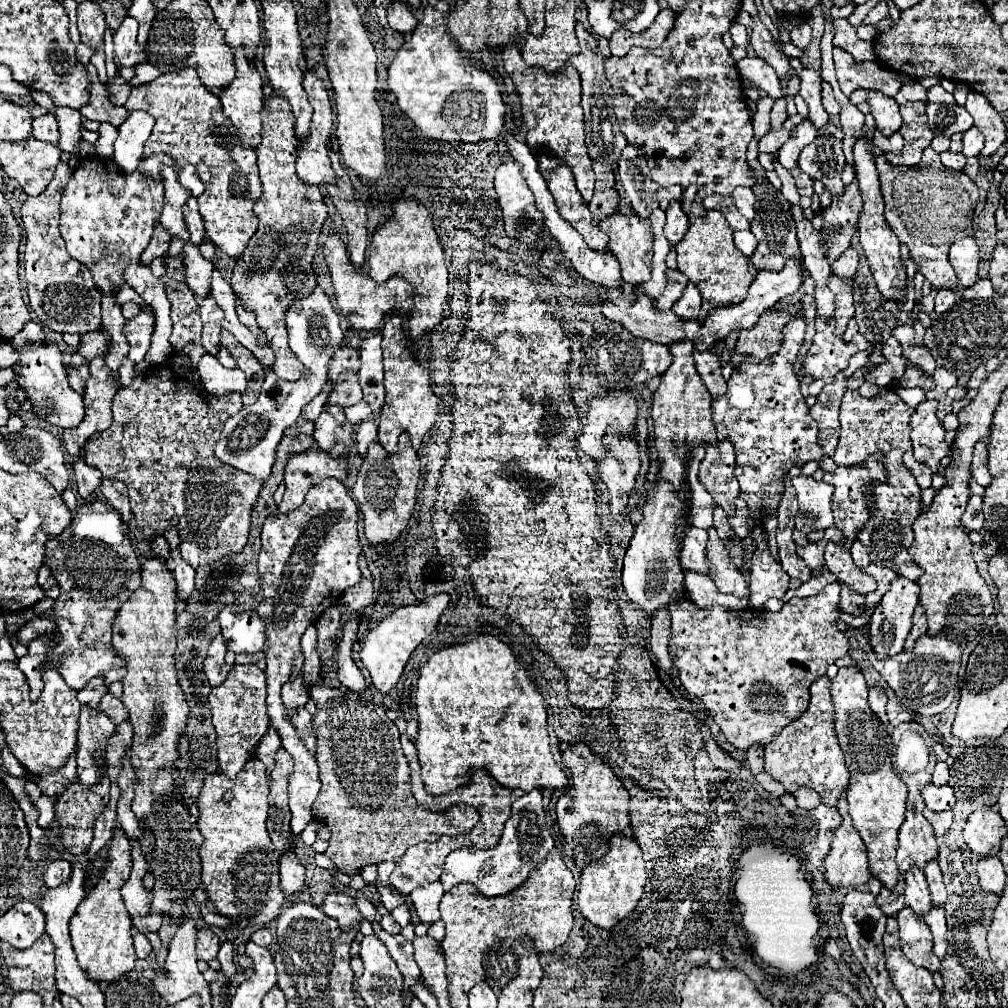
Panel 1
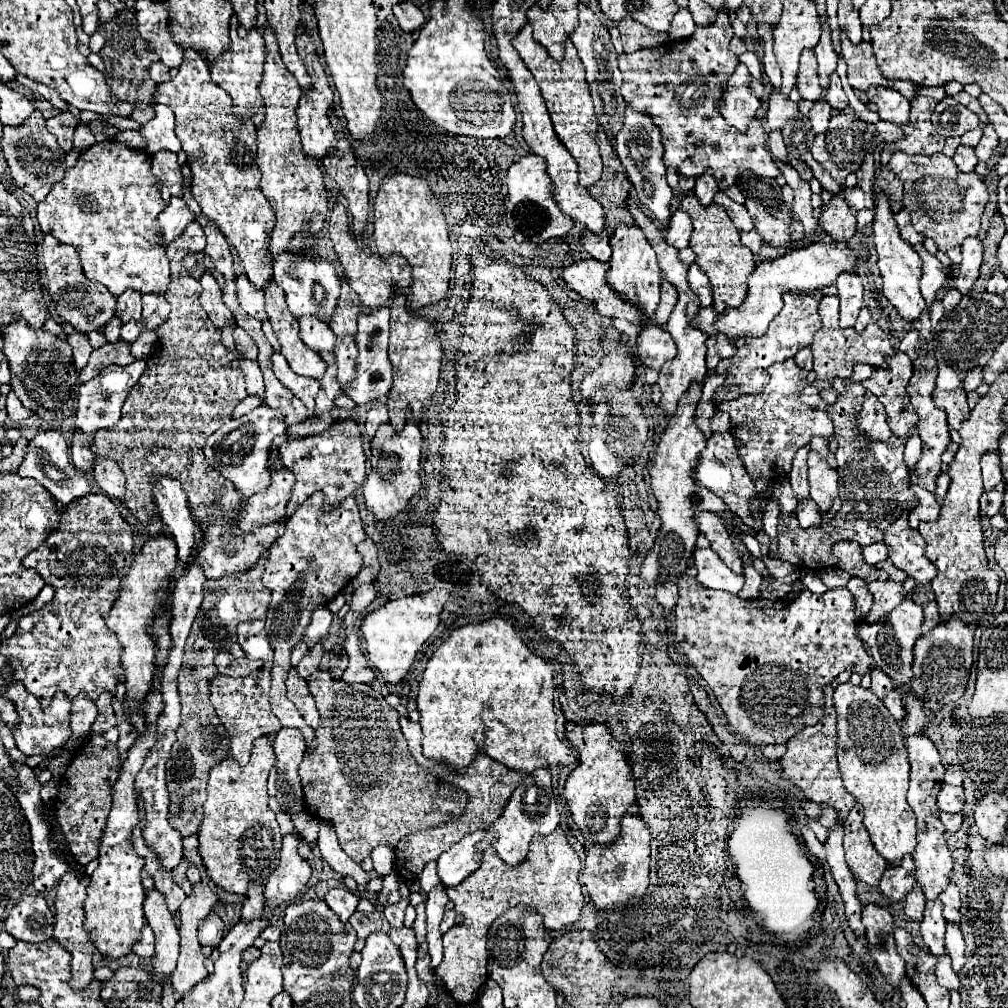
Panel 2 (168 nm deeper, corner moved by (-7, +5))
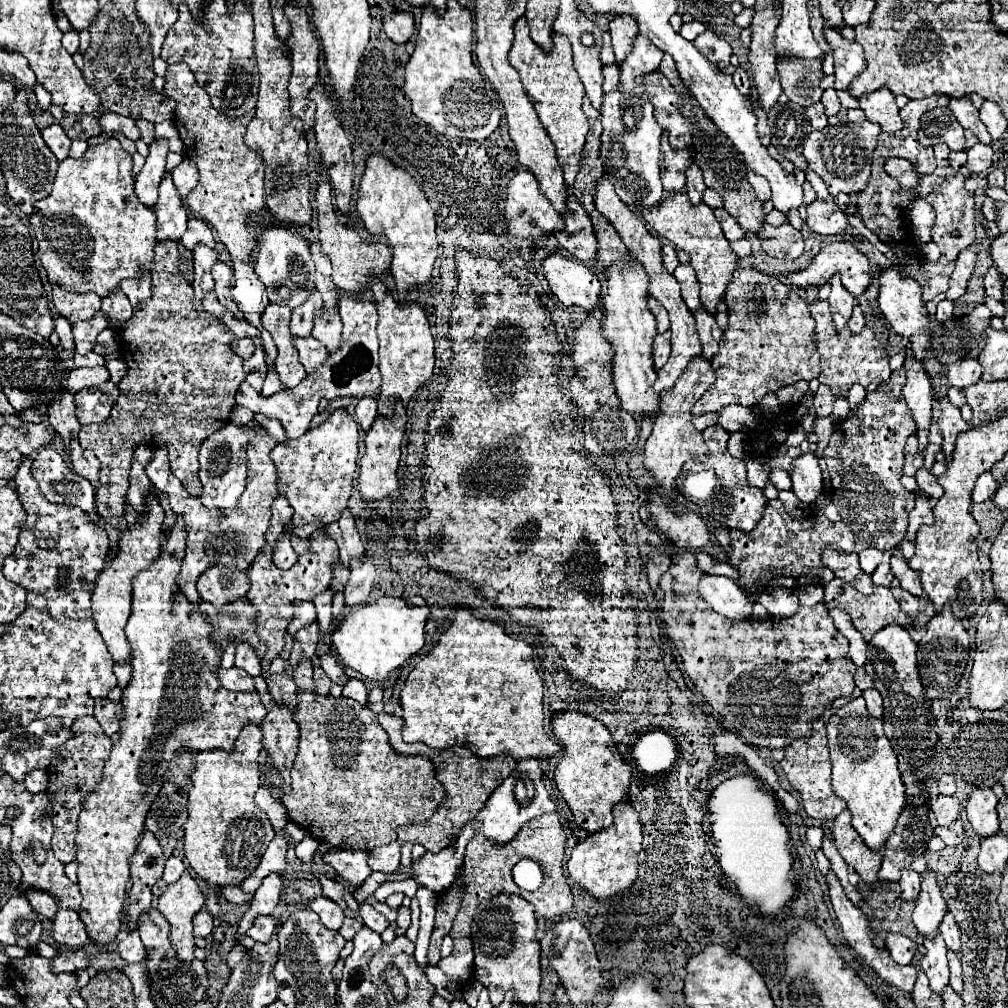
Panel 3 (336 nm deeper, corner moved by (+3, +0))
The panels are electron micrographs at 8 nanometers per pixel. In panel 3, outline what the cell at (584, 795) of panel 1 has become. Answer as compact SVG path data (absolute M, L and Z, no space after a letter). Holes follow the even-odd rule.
M563 711L555 715L551 719L551 729L563 745L563 755L555 769L555 783L571 807L575 823L587 833L597 833L609 827L613 821L611 809L623 801L631 783L631 767L621 759L609 729L603 721L577 711Z

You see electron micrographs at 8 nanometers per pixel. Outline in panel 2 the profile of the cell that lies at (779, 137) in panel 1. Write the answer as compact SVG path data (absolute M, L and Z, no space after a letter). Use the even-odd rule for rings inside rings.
M773 92L769 96L769 102L767 102L767 116L765 116L765 122L771 130L781 130L787 122L799 118L801 112L797 108L795 102L791 102L787 96L783 96L781 92Z

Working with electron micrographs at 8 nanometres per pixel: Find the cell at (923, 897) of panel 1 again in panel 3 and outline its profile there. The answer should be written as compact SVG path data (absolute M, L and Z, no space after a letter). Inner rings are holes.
M937 935L937 939L933 943L923 941L923 945L927 947L927 953L921 959L921 971L927 975L929 987L937 995L941 995L945 991L945 987L949 985L949 967L947 967L945 941Z

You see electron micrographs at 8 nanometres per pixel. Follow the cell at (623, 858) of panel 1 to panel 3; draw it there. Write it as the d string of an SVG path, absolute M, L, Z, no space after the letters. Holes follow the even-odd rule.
M621 801L613 807L613 815L615 815L613 825L579 841L573 847L571 859L567 861L571 879L579 887L589 891L595 899L609 899L611 895L617 895L619 891L629 889L637 879L637 867L639 867L637 859L643 843L639 813L629 803Z

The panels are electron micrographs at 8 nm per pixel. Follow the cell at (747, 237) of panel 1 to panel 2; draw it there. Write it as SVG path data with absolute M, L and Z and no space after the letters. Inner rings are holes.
M749 230L749 232L743 232L741 234L741 242L753 252L753 254L757 254L759 252L759 248L763 246L763 240L761 240L761 236L759 236L759 232L757 230Z

